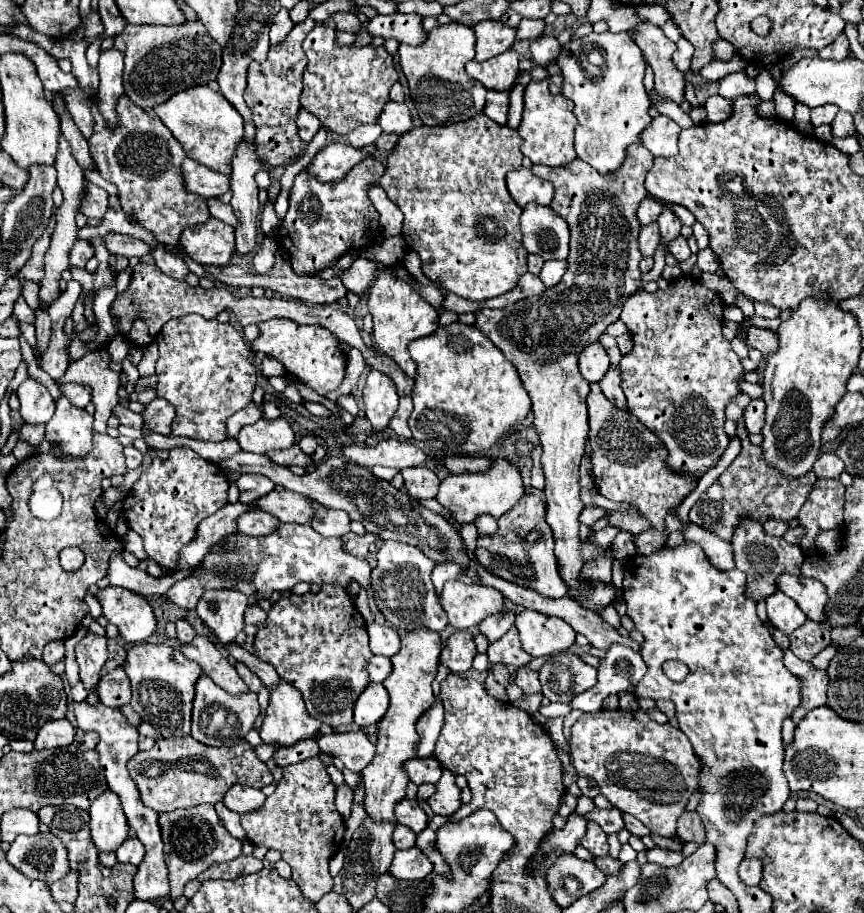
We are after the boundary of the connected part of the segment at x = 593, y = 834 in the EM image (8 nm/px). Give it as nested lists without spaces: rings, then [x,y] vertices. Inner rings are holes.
[[[588,822],[586,836],[580,842],[586,850],[592,852],[592,856],[606,856],[608,854],[608,838],[600,826],[594,826],[594,822]]]

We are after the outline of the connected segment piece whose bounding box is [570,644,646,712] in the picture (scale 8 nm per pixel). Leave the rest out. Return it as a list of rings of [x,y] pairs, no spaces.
[[[610,646],[606,658],[598,668],[598,684],[582,694],[578,694],[570,706],[582,712],[602,710],[602,700],[608,694],[618,694],[622,690],[634,688],[646,674],[646,664],[638,652],[628,646]]]

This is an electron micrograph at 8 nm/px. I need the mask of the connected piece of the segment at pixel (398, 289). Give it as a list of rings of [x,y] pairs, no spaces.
[[[390,268],[382,270],[376,278],[376,282],[370,286],[370,290],[368,290],[368,308],[370,308],[372,320],[374,320],[372,336],[374,336],[376,346],[388,358],[394,358],[398,368],[408,378],[416,378],[416,362],[408,354],[408,342],[416,340],[416,338],[430,336],[434,332],[434,328],[440,326],[438,324],[438,312],[426,300],[422,300],[422,296],[418,296],[418,292],[414,292],[410,284],[394,278]]]

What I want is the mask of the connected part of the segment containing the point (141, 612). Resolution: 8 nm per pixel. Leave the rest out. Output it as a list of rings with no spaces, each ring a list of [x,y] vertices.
[[[106,586],[96,592],[102,616],[120,630],[128,644],[148,642],[156,632],[156,618],[148,600],[122,586]]]

